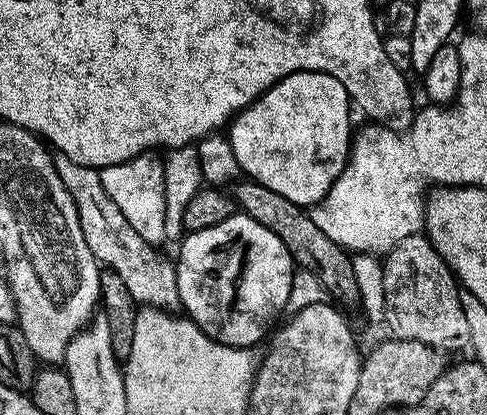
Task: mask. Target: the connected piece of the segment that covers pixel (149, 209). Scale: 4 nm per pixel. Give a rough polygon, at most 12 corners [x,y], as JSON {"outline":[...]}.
{"outline":[[143,153],[99,173],[129,226],[166,241],[164,161]]}

